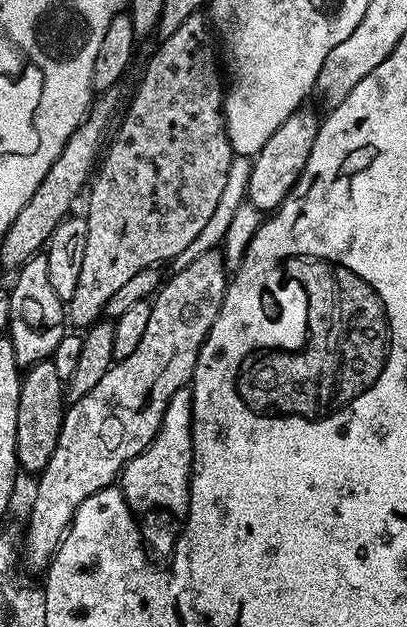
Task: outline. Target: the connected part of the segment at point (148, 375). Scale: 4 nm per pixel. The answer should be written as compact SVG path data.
M219 249L211 250L198 256L191 264L175 271L173 278L163 283L151 299L152 311L150 324L146 324L146 333L130 356L119 359L108 369L106 376L82 396L82 400L71 403L65 409L62 420L62 432L58 436L58 448L54 448L54 456L50 456L50 464L38 475L40 483L36 486L36 495L32 498L32 507L28 510L28 527L24 530L24 546L22 542L22 562L32 570L47 571L49 561L72 523L72 517L78 512L82 500L86 500L94 492L105 490L119 479L124 465L134 456L138 456L149 446L164 419L168 401L178 392L178 388L188 386L196 367L196 357L201 344L206 340L218 312L222 308L222 300L226 296L226 288L230 281L230 271L224 265L224 256Z

